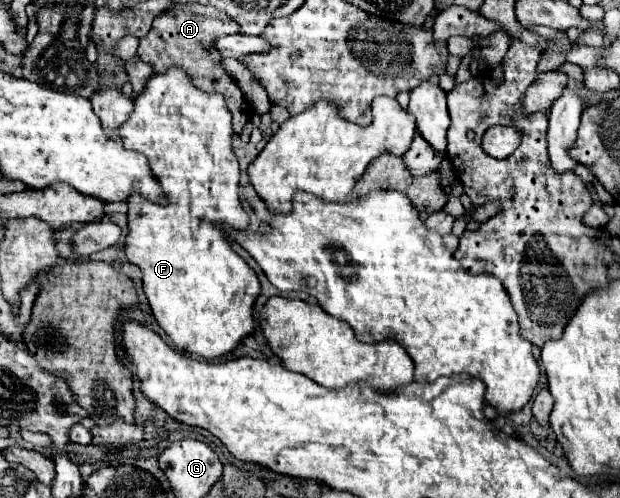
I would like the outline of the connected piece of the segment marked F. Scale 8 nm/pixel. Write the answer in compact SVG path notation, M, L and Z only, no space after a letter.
M170 68L170 72L164 72L164 74L154 74L150 80L148 80L148 86L146 86L146 92L136 96L134 98L134 112L130 114L130 118L118 128L120 132L120 138L122 138L122 144L126 150L134 150L134 152L140 152L146 156L148 160L148 166L154 174L154 178L158 180L168 204L166 206L160 206L160 204L154 204L150 200L146 200L144 196L140 196L138 188L134 188L134 192L130 194L128 198L128 236L126 236L126 242L124 242L124 250L126 250L126 258L130 264L138 266L142 270L142 282L144 282L144 294L150 302L150 308L152 308L152 314L156 318L156 322L160 324L160 328L174 340L174 344L178 346L178 350L188 350L190 354L198 356L198 358L222 358L224 354L228 354L230 350L234 350L240 340L248 334L254 332L254 302L256 298L260 296L260 282L258 282L258 276L254 274L254 270L232 250L232 244L230 244L230 236L226 234L226 228L234 228L234 230L246 230L250 220L248 220L248 214L242 210L242 204L240 204L240 194L238 194L238 178L240 178L240 170L238 170L238 160L232 152L232 116L226 108L226 102L222 100L222 96L218 94L208 94L208 92L202 92L198 88L194 88L194 84L190 84L190 78L186 76L186 72L182 72L180 68Z

